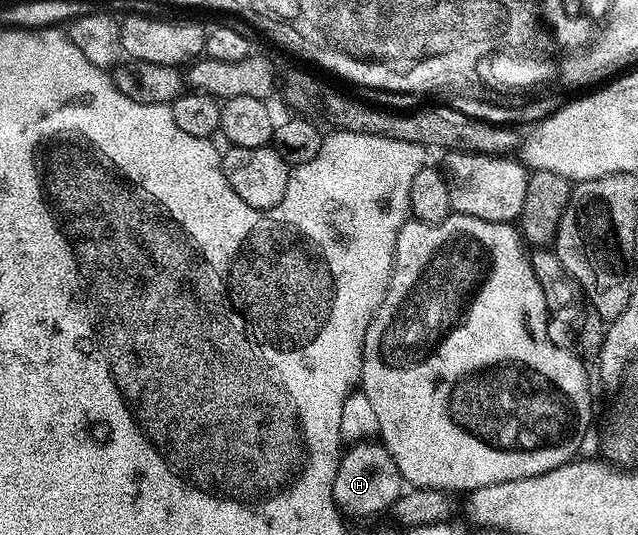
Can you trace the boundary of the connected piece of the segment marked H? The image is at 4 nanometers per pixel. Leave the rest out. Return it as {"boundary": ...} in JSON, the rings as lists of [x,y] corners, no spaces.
{"boundary":[[[377,440],[361,441],[347,449],[350,450],[341,454],[332,487],[334,503],[338,506],[339,513],[347,518],[385,514],[404,492],[400,467],[396,467],[392,455],[388,455],[386,446]]]}

